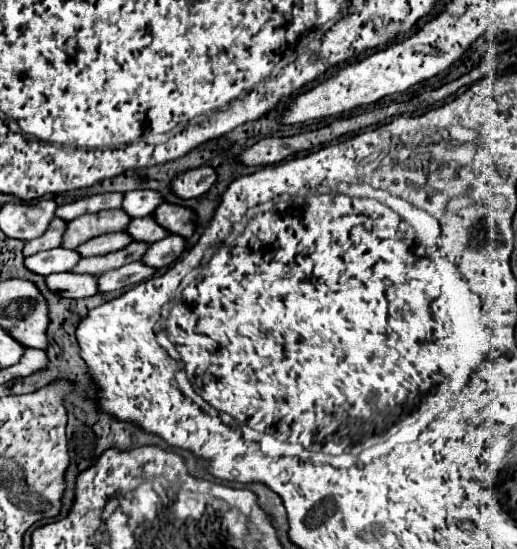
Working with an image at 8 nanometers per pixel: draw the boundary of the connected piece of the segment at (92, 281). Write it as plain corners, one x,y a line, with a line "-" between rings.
67,271
67,273
53,273
45,281
49,289
69,299
83,299
97,293
97,275

